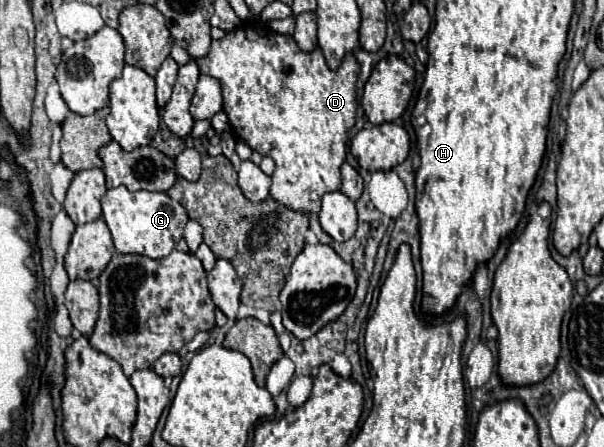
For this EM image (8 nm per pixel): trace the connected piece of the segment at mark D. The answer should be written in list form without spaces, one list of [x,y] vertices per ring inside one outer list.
[[[251,25],[229,31],[221,41],[213,41],[207,57],[197,59],[201,75],[215,77],[223,89],[223,109],[229,117],[231,131],[237,139],[243,139],[253,151],[269,155],[275,161],[271,175],[271,197],[285,207],[301,213],[319,213],[321,197],[341,187],[341,165],[347,153],[347,133],[355,125],[357,111],[356,81],[359,65],[355,57],[345,55],[341,67],[331,71],[317,47],[311,53],[303,53],[291,35],[271,31],[267,25]]]

